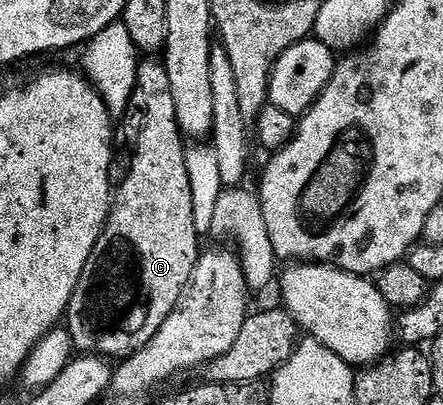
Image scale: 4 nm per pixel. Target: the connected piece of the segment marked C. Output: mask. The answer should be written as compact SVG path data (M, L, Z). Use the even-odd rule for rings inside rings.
M139 59L129 111L142 112L134 124L134 157L130 160L130 173L113 193L110 216L88 258L64 317L70 340L79 353L107 358L132 356L149 343L178 307L200 255L200 235L193 221L192 185L186 165L188 144L176 118L172 82L168 82L168 70L161 59Z

